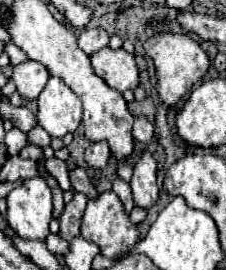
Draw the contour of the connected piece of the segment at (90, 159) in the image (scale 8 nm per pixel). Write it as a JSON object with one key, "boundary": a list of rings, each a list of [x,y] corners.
{"boundary":[[[105,140],[101,142],[93,142],[87,150],[85,150],[85,160],[93,170],[103,170],[107,166],[107,160],[111,156],[109,144],[105,144]]]}

